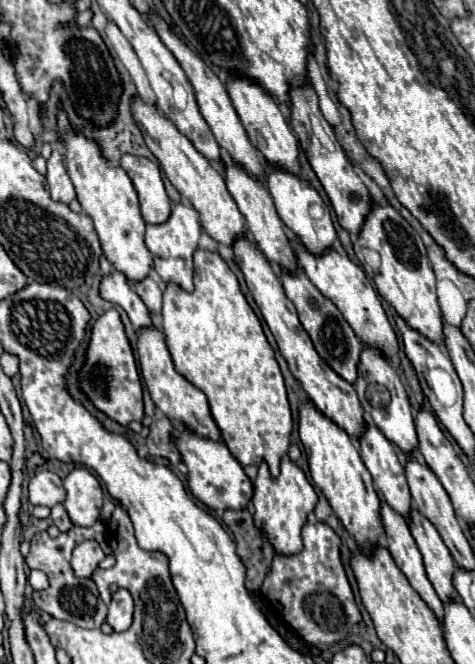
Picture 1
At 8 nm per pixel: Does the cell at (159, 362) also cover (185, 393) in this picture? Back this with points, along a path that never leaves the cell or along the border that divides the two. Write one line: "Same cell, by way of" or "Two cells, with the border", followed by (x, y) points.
Same cell, by way of (163, 381)

